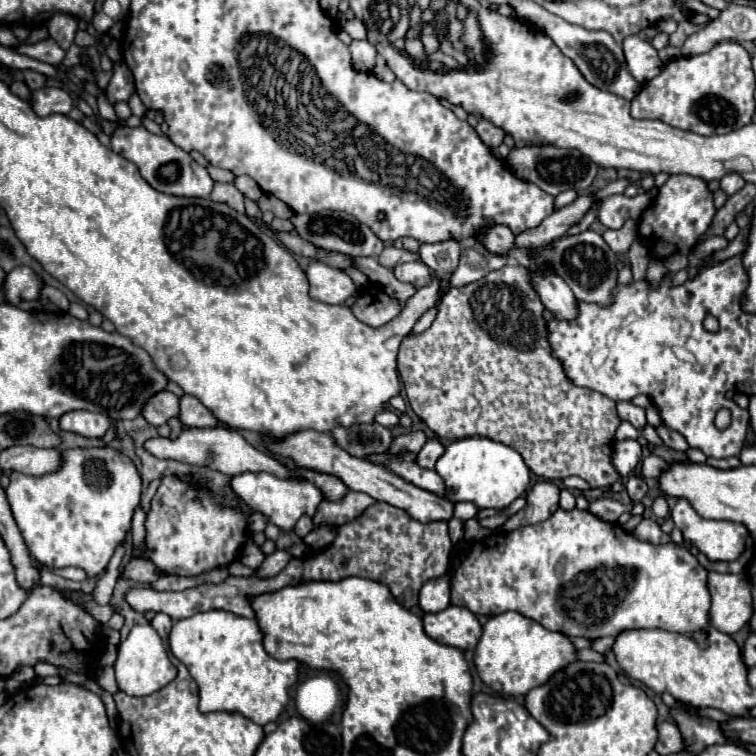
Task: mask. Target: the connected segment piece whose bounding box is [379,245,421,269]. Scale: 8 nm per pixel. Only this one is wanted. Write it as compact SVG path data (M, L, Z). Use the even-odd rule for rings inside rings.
M387 245L383 249L383 253L379 255L379 263L385 265L387 269L393 269L397 263L405 263L405 261L421 261L419 253L407 251L407 249L397 249L395 245Z

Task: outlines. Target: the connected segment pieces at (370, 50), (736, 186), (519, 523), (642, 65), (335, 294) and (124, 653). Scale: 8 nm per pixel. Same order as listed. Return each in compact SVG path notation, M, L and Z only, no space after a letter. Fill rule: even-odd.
M351 41L349 49L351 49L351 55L353 55L353 67L357 71L367 71L367 73L373 71L377 51L369 41Z
M729 173L721 179L721 189L727 193L727 195L733 195L737 193L741 187L745 185L745 179L739 175L739 173Z
M537 483L527 493L527 505L509 517L501 525L501 531L513 531L525 525L541 523L549 519L557 509L559 509L559 487L555 483Z
M639 35L627 37L623 41L623 51L625 51L627 69L639 83L645 83L661 73L663 61L659 59L655 47L643 37Z
M311 261L305 273L311 285L309 293L317 301L343 303L347 297L351 297L357 291L355 283L345 271L333 269L321 261Z
M149 623L135 625L129 631L127 639L119 643L119 655L115 661L115 677L117 677L119 689L125 691L127 695L139 695L139 697L151 695L159 691L161 687L165 687L167 683L171 683L175 675L177 675L177 669L171 663L161 637Z

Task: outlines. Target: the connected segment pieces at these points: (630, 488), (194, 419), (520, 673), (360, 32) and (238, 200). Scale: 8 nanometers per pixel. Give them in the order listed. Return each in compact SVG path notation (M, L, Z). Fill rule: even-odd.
M629 477L627 479L627 493L631 497L631 503L641 501L641 497L647 493L647 485L641 477Z
M193 395L179 397L179 419L187 427L205 427L211 429L217 425L213 413Z
M507 611L491 617L483 625L483 635L475 649L475 667L485 685L501 695L525 695L529 689L543 685L555 671L575 661L571 641L555 631L543 629L539 623Z
M349 17L347 25L343 29L351 35L351 39L365 39L365 25L355 17Z
M215 183L211 199L217 201L217 203L225 203L225 205L229 205L231 209L235 209L239 213L245 211L243 209L243 199L245 199L243 193L239 193L237 187L231 185L231 183Z

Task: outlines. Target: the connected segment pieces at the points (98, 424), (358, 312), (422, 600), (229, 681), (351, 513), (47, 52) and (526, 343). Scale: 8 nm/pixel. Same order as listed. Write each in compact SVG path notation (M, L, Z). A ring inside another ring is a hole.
M69 411L59 419L63 431L71 431L83 437L103 437L111 429L111 419L103 413Z
M373 287L359 295L351 311L365 325L381 327L401 313L401 305L393 297L383 293L379 287Z
M441 575L437 579L429 579L419 593L419 605L425 613L437 613L449 607L451 603L451 577L449 575Z
M221 609L197 613L173 623L171 653L189 669L199 687L199 711L241 713L257 725L275 721L289 701L289 687L297 681L297 661L277 661L263 649L263 635L255 619Z
M347 491L347 495L335 503L335 501L323 501L319 505L317 515L313 517L315 525L319 525L321 521L327 525L343 525L343 523L351 523L351 519L357 519L359 515L363 515L363 511L373 505L375 499L371 499L365 493L357 493L357 491Z
M47 37L35 44L25 44L25 47L19 47L15 51L39 61L51 63L51 65L57 65L65 59L65 51L57 45L57 41L53 37Z
M505 265L491 271L483 281L449 289L437 305L433 325L401 341L397 367L411 409L441 439L457 441L481 435L505 443L523 455L535 475L551 481L561 481L569 475L585 479L591 487L607 487L619 481L611 461L613 435L621 423L615 401L597 391L575 387L565 377L561 363L551 355L545 321L541 317L541 301L523 267Z

